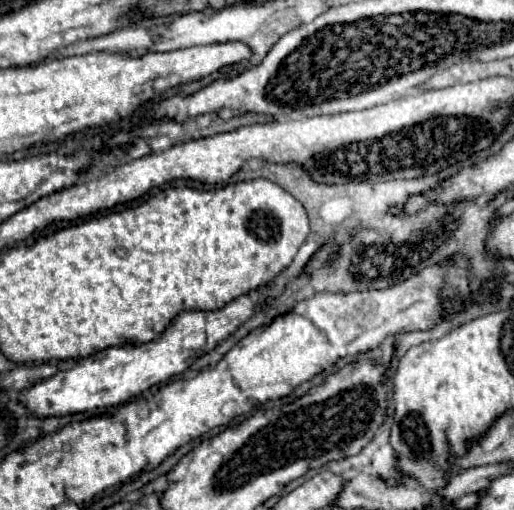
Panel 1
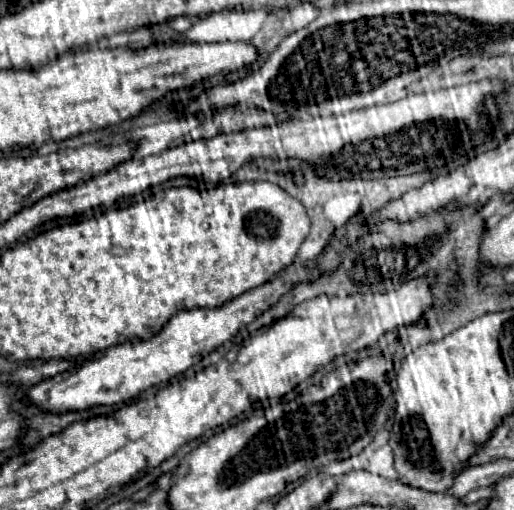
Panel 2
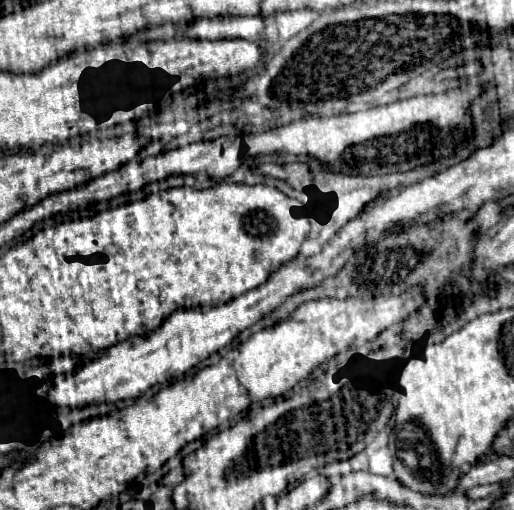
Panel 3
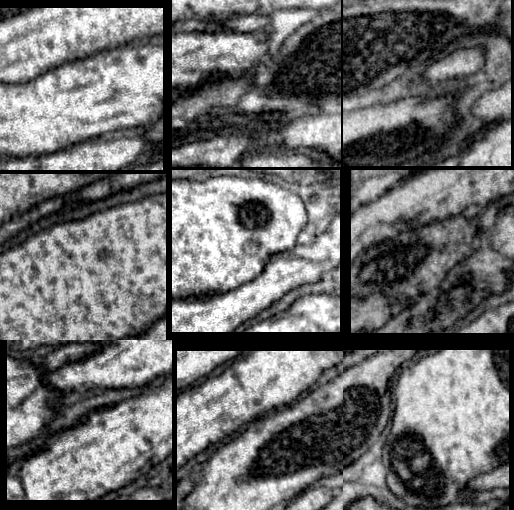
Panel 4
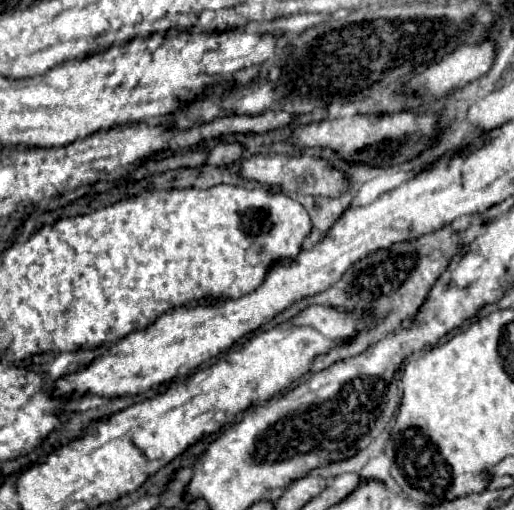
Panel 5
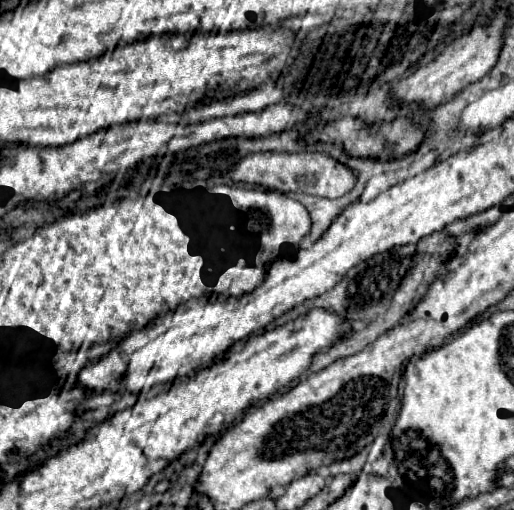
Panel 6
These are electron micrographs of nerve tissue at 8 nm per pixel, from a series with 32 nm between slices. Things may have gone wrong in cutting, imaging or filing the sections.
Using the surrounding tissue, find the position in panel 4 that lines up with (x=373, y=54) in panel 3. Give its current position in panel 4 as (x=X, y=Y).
(x=369, y=50)

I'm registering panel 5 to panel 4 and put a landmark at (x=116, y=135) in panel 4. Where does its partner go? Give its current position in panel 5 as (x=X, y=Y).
(x=125, y=128)

